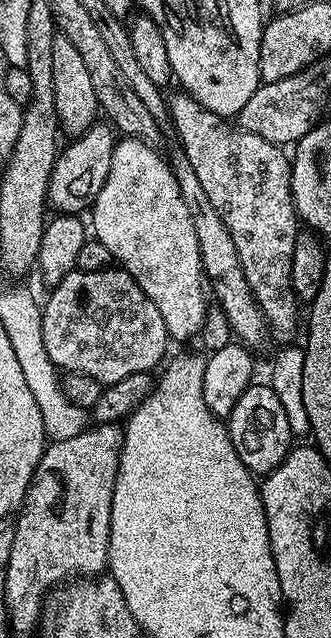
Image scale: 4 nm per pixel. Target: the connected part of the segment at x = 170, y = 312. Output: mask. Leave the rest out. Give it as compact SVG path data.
M122 136L118 140L111 157L107 183L103 183L103 191L99 191L91 206L91 233L95 240L107 247L107 251L111 251L114 262L119 263L120 268L133 276L147 299L151 299L151 303L159 307L159 315L163 315L163 323L170 338L174 342L189 341L205 325L207 278L201 268L199 239L195 239L191 211L187 211L187 203L183 203L183 195L179 191L172 164L168 160L164 161L153 148L150 142L143 141L140 137Z

